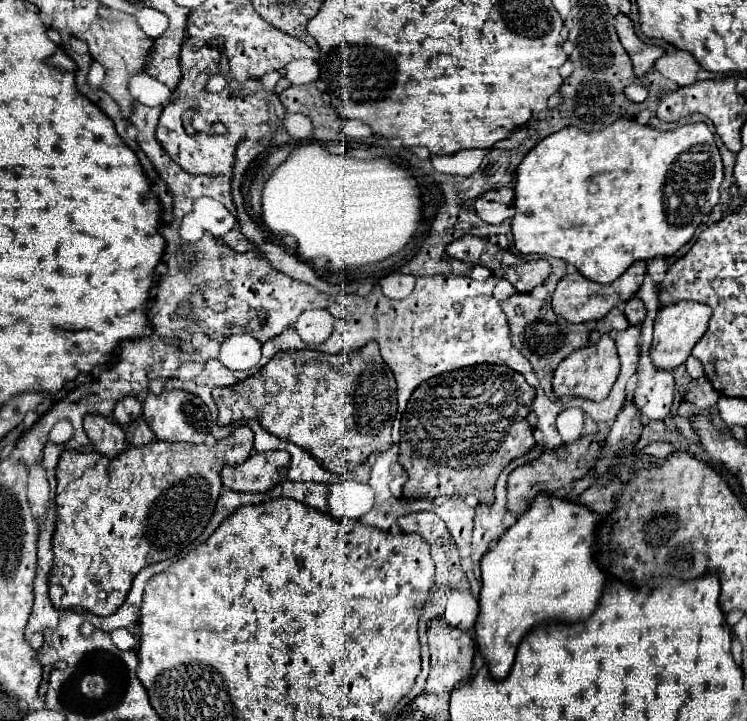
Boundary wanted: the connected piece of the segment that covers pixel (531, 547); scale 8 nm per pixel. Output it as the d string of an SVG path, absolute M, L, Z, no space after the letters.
M539 495L539 499L535 499L535 503L531 503L531 507L527 509L529 511L523 511L517 523L509 527L497 541L497 545L489 549L481 559L483 579L479 595L481 613L477 619L477 647L487 661L491 677L495 679L509 675L521 639L535 625L541 625L543 621L577 623L581 619L587 619L595 611L599 595L603 595L605 587L605 575L603 571L599 571L599 563L595 563L593 557L595 531L601 515L577 501L557 495Z

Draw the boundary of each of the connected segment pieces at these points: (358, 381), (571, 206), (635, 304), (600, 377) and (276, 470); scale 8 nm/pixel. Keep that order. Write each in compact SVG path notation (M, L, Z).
M369 341L355 353L329 355L313 349L303 351L279 351L261 371L235 383L235 387L217 387L213 399L219 407L219 425L229 425L239 419L255 419L271 435L291 441L315 459L321 461L325 469L337 475L351 473L369 453L385 451L391 445L391 425L397 413L397 385L391 369L379 355L379 345Z
M617 119L615 123L603 127L603 131L579 131L577 127L563 127L561 131L545 137L543 141L539 141L519 163L517 171L515 171L515 217L511 219L511 231L513 231L513 239L515 239L515 247L529 255L529 253L539 253L539 255L551 255L551 257L559 257L567 263L573 263L577 267L579 273L583 273L587 279L597 281L597 283L613 283L633 261L637 259L651 259L657 255L673 255L681 245L685 245L695 229L703 223L705 215L711 213L711 209L715 207L717 199L719 199L719 185L723 181L723 165L721 165L721 157L719 157L719 149L715 145L713 133L709 131L709 127L699 121L699 123L691 123L691 125L681 125L677 129L669 129L669 131L659 131L651 125L641 125L635 119Z
M631 297L625 305L623 305L623 313L625 313L625 317L629 319L629 323L631 325L635 325L637 321L643 321L645 319L645 305L643 305L643 301L639 299L639 297Z
M601 335L601 339L595 345L583 347L571 353L567 359L563 359L563 363L559 363L553 375L553 391L557 397L571 395L585 397L591 401L603 401L609 395L617 375L619 375L619 355L615 349L615 341L609 335Z
M265 451L251 455L245 463L225 465L221 471L223 485L233 491L269 491L285 481L291 455L287 451Z

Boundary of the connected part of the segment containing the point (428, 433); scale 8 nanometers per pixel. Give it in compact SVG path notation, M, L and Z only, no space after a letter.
M471 365L463 369L449 371L447 375L437 375L421 383L401 417L401 435L405 435L405 443L401 439L403 451L425 451L423 455L411 455L411 465L407 467L407 483L403 485L403 497L423 499L423 497L451 497L451 495L475 495L481 503L493 503L493 487L511 459L525 455L533 445L533 429L525 421L531 411L531 403L535 397L535 389L527 385L523 375L511 371L503 365Z

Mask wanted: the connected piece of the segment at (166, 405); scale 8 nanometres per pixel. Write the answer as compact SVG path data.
M171 389L155 395L153 391L147 393L143 401L143 417L153 429L155 437L161 441L185 441L185 443L203 443L207 435L211 433L211 413L207 411L207 405L187 391Z

